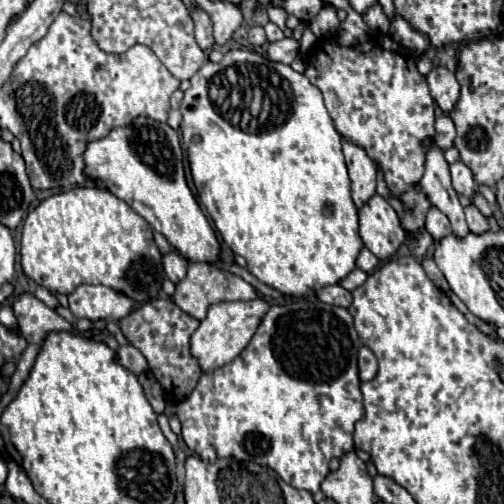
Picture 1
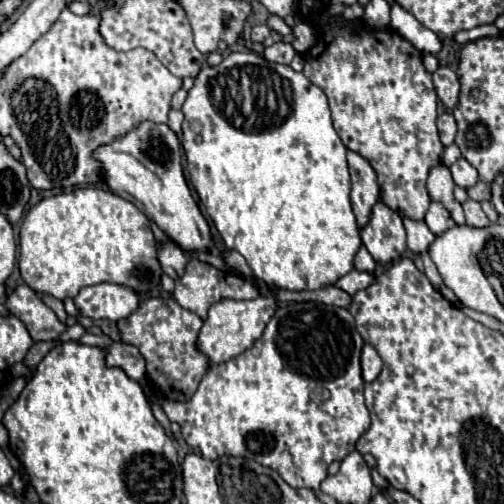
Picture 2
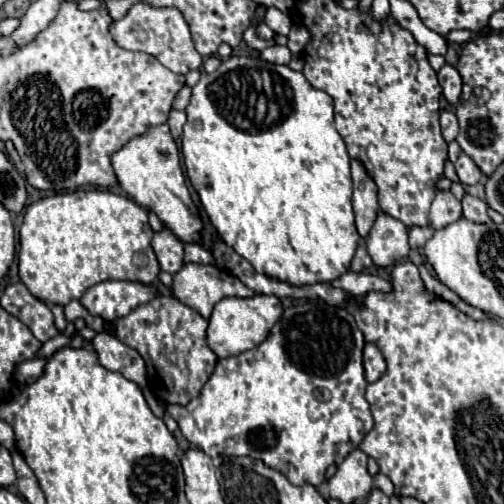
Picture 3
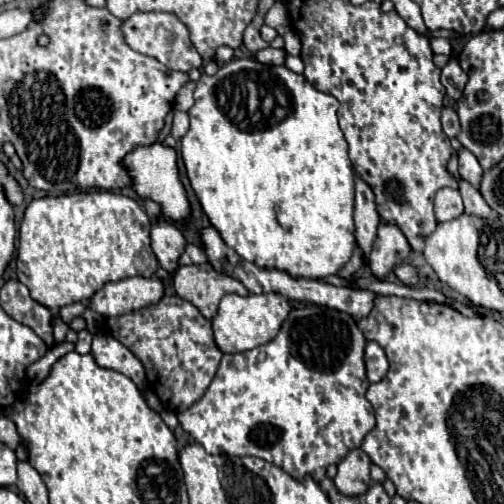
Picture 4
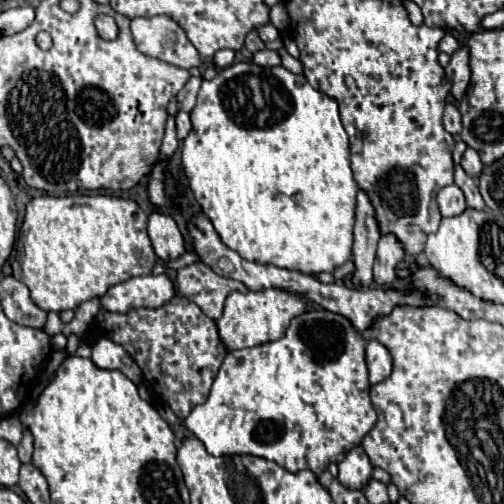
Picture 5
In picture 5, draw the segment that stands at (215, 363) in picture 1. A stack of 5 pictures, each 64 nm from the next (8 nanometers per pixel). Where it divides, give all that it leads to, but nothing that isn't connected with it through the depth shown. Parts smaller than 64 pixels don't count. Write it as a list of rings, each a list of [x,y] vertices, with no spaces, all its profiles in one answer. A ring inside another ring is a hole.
[[[260,290],[260,292],[232,292],[224,302],[224,312],[218,318],[218,336],[226,350],[242,350],[258,344],[266,344],[284,336],[290,320],[304,312],[304,300],[284,290]]]

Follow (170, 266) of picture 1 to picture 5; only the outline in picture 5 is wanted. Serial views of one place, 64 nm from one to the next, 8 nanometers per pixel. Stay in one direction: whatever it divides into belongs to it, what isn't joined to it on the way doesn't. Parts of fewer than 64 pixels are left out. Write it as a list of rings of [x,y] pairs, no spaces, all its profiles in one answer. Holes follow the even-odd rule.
[[[152,212],[148,220],[148,236],[152,240],[152,248],[156,256],[164,262],[176,260],[184,254],[184,238],[176,226],[176,222],[160,212]]]

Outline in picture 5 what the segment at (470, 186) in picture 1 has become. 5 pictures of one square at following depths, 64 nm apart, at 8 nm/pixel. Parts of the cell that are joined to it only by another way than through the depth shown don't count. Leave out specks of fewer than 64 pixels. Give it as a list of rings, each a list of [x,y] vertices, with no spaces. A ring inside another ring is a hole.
[[[466,148],[466,152],[462,154],[460,166],[462,166],[464,172],[466,172],[468,176],[472,176],[472,178],[480,176],[480,172],[482,172],[482,168],[484,168],[482,162],[480,162],[480,158],[478,158],[478,152],[472,150],[472,148]]]

